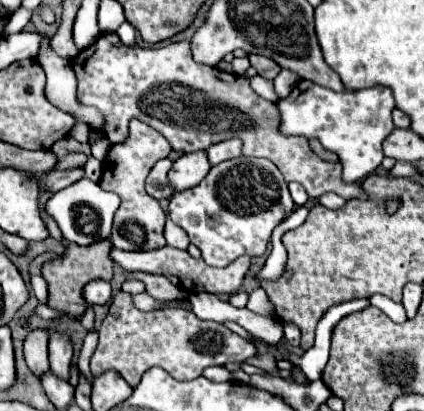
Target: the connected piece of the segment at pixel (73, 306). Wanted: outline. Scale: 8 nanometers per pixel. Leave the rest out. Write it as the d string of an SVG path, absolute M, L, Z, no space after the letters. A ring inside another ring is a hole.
M109 239L87 245L87 247L79 247L79 245L71 245L67 243L65 253L57 259L45 261L41 267L43 279L47 281L47 305L59 313L63 313L63 317L67 319L79 319L85 309L87 309L87 301L83 297L83 287L87 281L93 279L111 279L113 277L113 259L109 257L113 245L109 243Z

